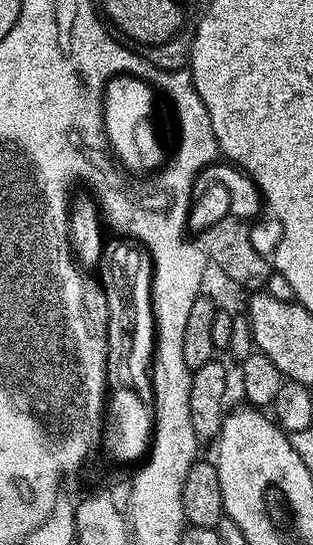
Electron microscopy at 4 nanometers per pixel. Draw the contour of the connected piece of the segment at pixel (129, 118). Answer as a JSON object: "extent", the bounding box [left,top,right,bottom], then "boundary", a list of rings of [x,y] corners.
{"extent":[104,74,164,173],"boundary":[[[120,74],[108,81],[104,88],[104,132],[115,158],[129,172],[150,173],[157,170],[164,161],[162,149],[154,133],[152,111],[155,92],[147,82],[128,74]]]}

